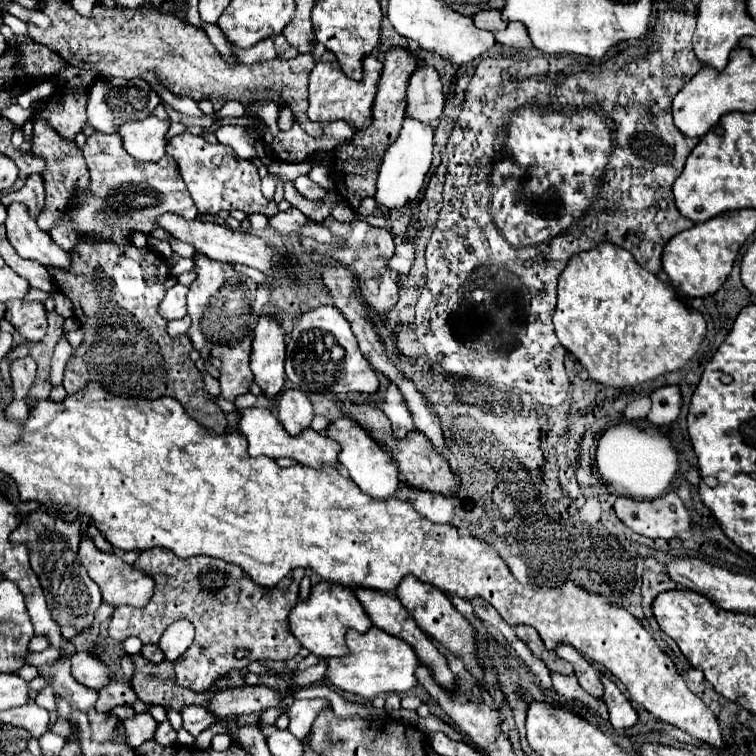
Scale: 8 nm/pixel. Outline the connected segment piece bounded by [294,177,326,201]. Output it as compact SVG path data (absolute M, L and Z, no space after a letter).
M300 177L294 181L294 187L296 187L306 199L310 199L310 201L320 201L320 199L324 199L324 195L326 195L326 191L324 191L320 185L316 185L316 183L312 183L312 181L300 181Z

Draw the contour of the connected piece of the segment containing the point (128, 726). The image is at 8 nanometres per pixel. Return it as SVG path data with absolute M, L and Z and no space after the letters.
M136 713L134 717L120 721L120 725L124 727L122 743L128 743L130 747L136 749L154 737L158 723L152 719L150 713Z

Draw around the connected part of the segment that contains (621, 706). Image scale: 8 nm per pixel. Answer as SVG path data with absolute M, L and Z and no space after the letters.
M602 677L602 685L604 685L604 697L602 699L608 705L612 727L622 729L622 727L636 725L638 713L634 711L634 707L626 699L626 695L616 687L616 683L608 677Z

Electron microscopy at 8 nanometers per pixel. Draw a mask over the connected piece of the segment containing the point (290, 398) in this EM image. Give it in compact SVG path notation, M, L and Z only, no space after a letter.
M284 389L276 397L276 413L280 423L290 435L298 435L306 427L310 427L310 421L314 417L310 399L298 391L298 389Z

